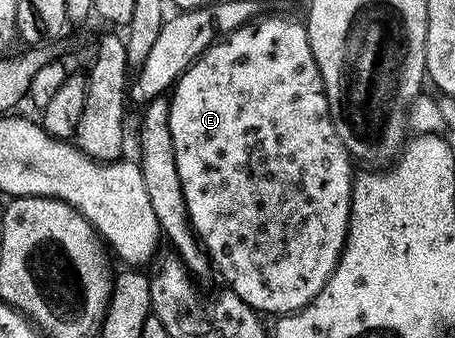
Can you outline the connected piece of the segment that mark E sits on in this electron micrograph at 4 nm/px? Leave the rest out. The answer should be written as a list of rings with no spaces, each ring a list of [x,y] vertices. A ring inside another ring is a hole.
[[[260,18],[239,27],[235,32],[218,37],[183,71],[171,90],[169,126],[190,224],[205,247],[210,263],[229,281],[226,282],[228,289],[237,293],[250,308],[267,316],[284,316],[308,306],[337,267],[349,231],[355,169],[349,150],[343,140],[339,140],[337,126],[329,113],[329,97],[325,94],[325,85],[311,52],[305,22],[297,18]]]

